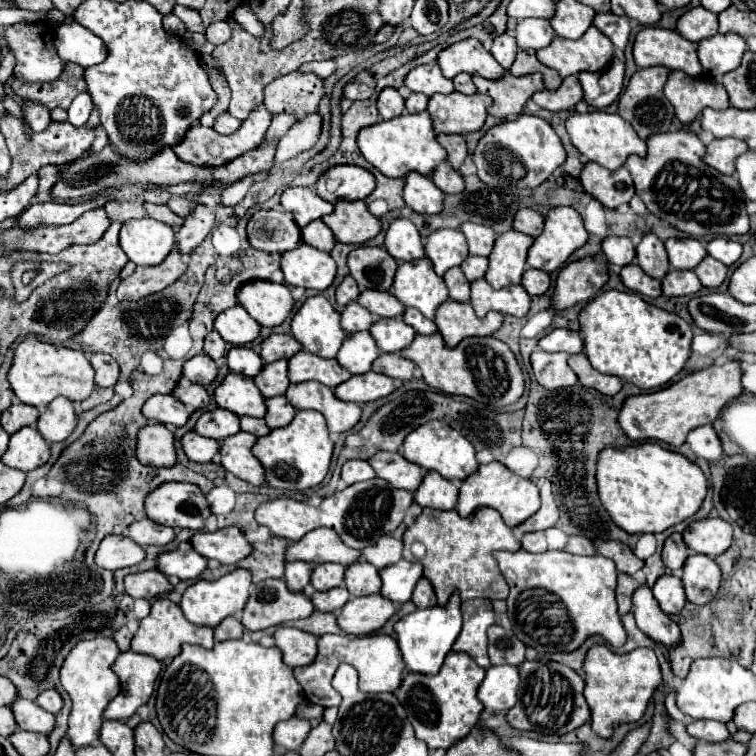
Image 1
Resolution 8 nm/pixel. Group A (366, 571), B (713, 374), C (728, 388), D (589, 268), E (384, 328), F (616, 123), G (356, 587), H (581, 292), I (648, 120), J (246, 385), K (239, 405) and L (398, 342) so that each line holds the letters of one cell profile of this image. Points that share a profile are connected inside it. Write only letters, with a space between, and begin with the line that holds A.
A G
B C
D H
E L
F
I
J K

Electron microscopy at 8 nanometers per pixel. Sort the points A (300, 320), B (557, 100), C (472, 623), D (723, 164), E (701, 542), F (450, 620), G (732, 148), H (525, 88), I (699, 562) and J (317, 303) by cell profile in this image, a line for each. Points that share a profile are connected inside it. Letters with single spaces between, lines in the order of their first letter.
A J
B
C
D G
E
F
H
I

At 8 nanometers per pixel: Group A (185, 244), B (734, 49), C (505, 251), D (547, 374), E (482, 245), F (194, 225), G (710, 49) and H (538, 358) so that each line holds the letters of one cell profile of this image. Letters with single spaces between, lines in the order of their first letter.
A F
B G
C
D H
E

